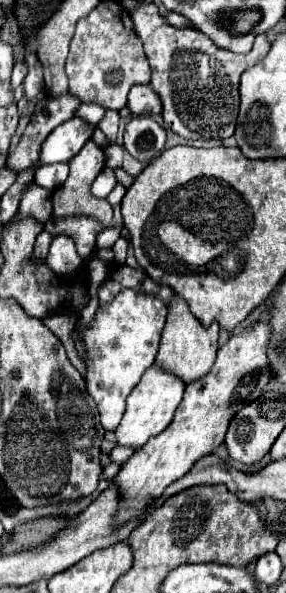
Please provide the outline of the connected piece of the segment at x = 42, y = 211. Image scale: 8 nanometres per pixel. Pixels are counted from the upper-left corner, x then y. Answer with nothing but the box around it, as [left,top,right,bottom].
[16,186,52,224]

